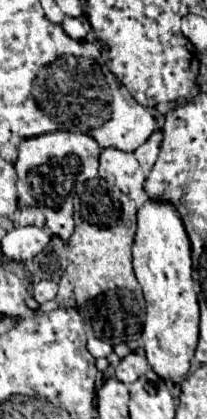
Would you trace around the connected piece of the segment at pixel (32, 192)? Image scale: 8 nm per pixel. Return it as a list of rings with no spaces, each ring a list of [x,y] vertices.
[[[53,131],[43,133],[31,139],[25,139],[17,149],[17,177],[21,187],[21,201],[43,209],[47,229],[59,239],[69,239],[73,233],[73,195],[79,183],[89,181],[97,175],[99,169],[99,145],[91,135],[77,131]]]

